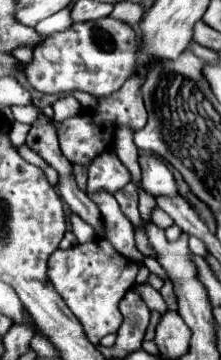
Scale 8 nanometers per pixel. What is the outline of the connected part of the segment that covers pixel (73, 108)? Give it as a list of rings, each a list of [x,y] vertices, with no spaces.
[[[69,94],[69,96],[63,96],[59,98],[55,104],[53,104],[53,110],[55,110],[55,120],[65,120],[65,118],[71,118],[75,114],[81,114],[81,104]]]

